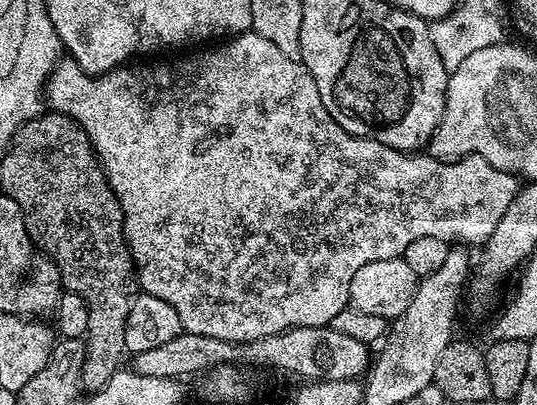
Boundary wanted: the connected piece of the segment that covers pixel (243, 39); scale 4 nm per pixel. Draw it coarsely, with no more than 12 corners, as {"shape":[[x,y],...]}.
{"shape":[[255,31],[62,58],[140,291],[242,344],[484,245],[487,158],[351,135]]}

